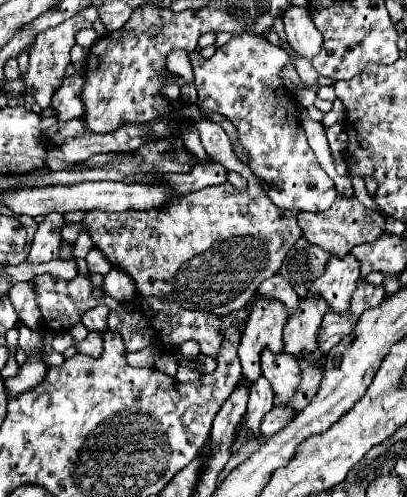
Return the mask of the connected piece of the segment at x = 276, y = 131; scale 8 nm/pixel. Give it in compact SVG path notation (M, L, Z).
M237 34L221 46L209 60L195 50L189 54L193 66L193 84L197 88L197 106L203 118L221 114L237 128L237 142L247 150L247 166L269 186L269 198L283 210L327 210L335 194L333 180L323 172L307 144L301 126L295 96L287 92L281 70L289 60L285 46L271 44L259 34Z

